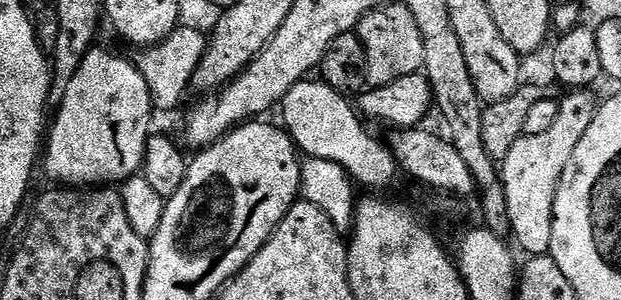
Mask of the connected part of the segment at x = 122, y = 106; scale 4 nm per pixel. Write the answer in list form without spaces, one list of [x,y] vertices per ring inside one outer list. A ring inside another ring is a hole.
[[[92,47],[81,61],[48,131],[42,166],[56,182],[53,184],[62,187],[86,189],[123,183],[145,162],[154,114],[147,81],[131,60],[100,47]]]

